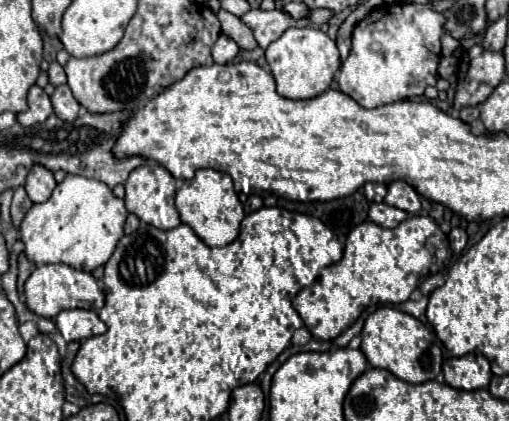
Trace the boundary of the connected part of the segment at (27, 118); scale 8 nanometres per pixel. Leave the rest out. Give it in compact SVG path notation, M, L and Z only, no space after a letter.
M34 85L28 93L28 109L18 113L16 119L18 123L24 123L24 127L30 127L36 123L44 123L44 119L48 119L52 113L54 113L54 107L50 97L44 93L44 89Z

